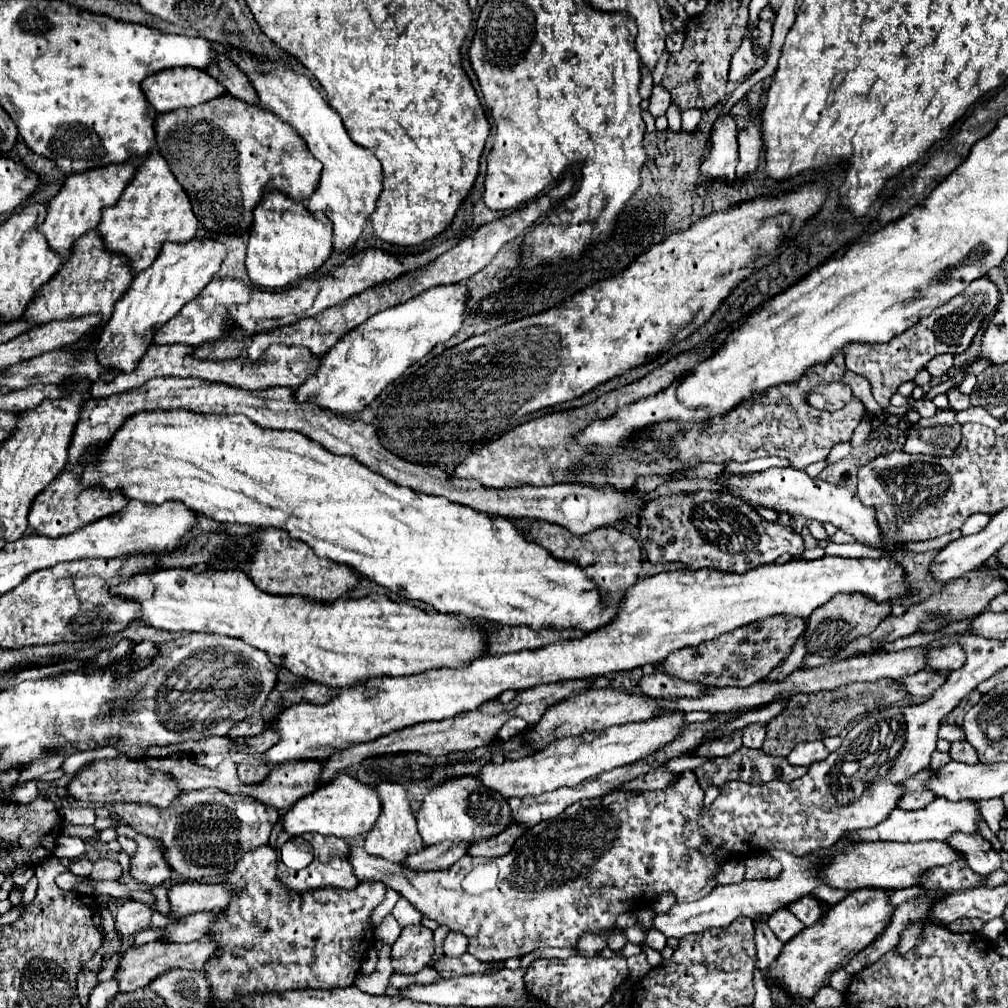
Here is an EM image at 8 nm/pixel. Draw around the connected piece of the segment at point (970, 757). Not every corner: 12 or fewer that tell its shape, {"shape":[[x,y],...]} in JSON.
{"shape":[[966,741],[952,743],[950,757],[960,763],[978,763],[976,751]]}

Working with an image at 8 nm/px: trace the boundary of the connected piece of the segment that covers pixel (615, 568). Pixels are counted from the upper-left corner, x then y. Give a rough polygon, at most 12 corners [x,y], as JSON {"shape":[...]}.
{"shape":[[536,521],[532,539],[576,561],[618,605],[638,581],[640,543],[612,527],[576,537]]}

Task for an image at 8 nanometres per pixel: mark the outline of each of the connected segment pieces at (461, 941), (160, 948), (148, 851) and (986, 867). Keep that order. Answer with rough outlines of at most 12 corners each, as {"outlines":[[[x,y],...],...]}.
{"outlines":[[[462,933],[444,939],[446,957],[462,957],[468,939]],[[212,939],[132,947],[120,959],[120,991],[146,987],[168,969],[204,969]],[[128,825],[118,833],[136,839],[130,873],[146,885],[172,877],[164,847]],[[954,833],[948,843],[964,853],[974,873],[1000,867],[990,841]]]}

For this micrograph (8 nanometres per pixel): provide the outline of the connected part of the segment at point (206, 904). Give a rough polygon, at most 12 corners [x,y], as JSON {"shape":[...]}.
{"shape":[[186,881],[168,889],[172,917],[228,907],[232,885]]}

